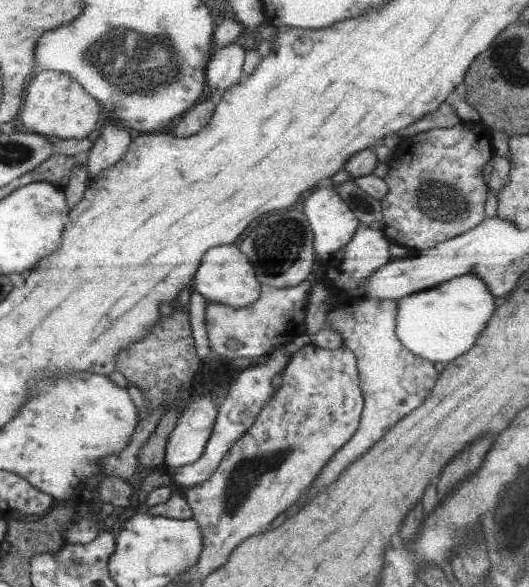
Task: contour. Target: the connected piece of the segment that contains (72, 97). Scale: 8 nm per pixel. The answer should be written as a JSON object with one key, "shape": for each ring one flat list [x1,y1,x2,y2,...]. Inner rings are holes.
{"shape":[[37,70,26,86,27,96,19,120,25,128,44,137,58,136,60,139,88,137,97,128,103,117,102,106,85,92,85,88,69,74,57,71]]}

